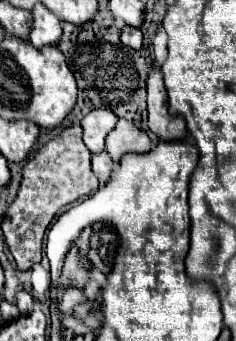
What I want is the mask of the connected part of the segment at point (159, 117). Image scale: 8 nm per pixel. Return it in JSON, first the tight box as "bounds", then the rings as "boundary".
{"bounds":[148,62,186,142],"boundary":[[[154,62],[148,74],[148,126],[166,142],[186,140],[186,122],[182,116],[168,112],[168,94],[162,82],[160,64]]]}

